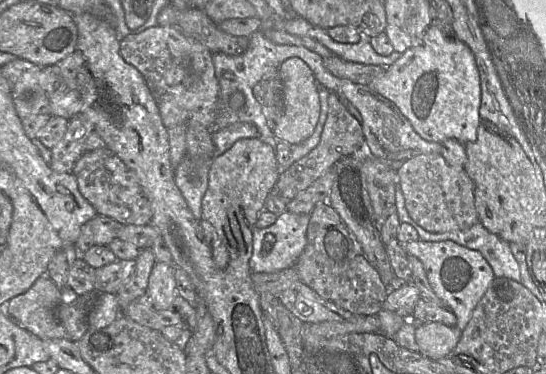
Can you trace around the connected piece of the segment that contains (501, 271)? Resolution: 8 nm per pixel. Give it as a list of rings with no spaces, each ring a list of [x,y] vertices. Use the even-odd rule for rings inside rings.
[[[399,186],[395,191],[395,206],[399,221],[413,226],[418,232],[419,240],[426,242],[453,241],[458,245],[478,251],[491,266],[495,277],[505,277],[521,283],[520,268],[512,254],[510,243],[489,232],[480,222],[462,231],[427,232],[408,215],[404,196]]]

